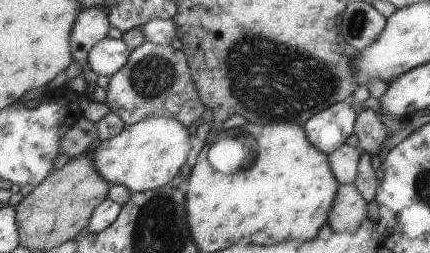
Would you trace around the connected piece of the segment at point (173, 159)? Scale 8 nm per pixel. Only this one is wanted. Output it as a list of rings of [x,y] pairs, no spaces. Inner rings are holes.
[[[147,117],[101,141],[92,154],[92,165],[109,184],[126,186],[132,193],[145,192],[167,184],[179,174],[191,142],[188,127],[177,119]]]

